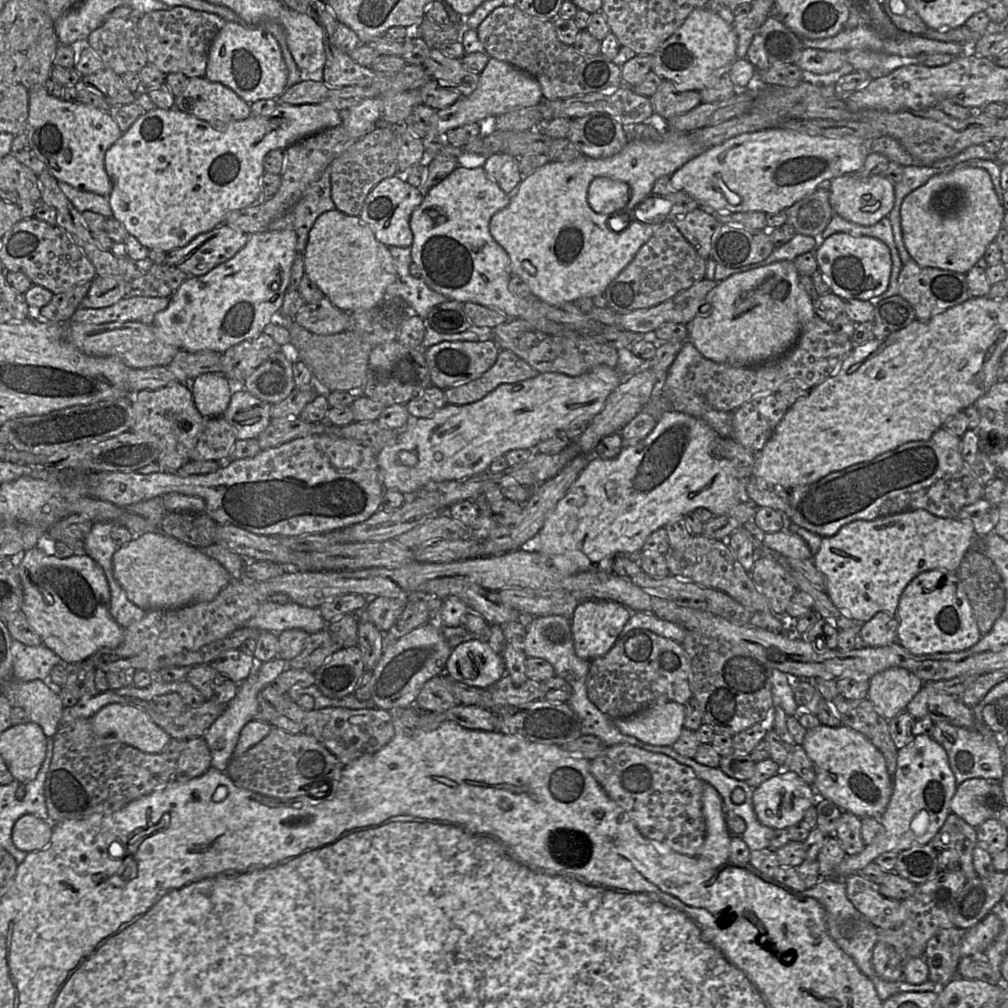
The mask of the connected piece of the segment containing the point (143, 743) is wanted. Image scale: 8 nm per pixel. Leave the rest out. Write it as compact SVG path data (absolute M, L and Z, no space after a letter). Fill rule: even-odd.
M108 704L89 722L96 735L115 737L145 753L161 752L171 739L144 711L130 705Z

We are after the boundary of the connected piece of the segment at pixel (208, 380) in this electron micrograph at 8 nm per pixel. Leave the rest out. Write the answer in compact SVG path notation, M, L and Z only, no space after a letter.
M204 373L190 382L194 404L206 419L224 414L231 399L228 379L221 373Z

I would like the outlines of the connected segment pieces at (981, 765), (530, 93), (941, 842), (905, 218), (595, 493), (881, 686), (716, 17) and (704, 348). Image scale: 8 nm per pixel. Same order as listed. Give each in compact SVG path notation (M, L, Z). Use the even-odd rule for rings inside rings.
M936 721L933 726L932 738L945 749L949 766L955 776L956 786L971 778L994 779L998 780L1000 785L1005 768L1002 763L1002 749L998 746L995 735L987 737L975 729Z
M490 57L485 68L479 73L478 85L474 92L436 111L438 116L436 134L444 136L447 131L454 128L473 122L477 123L486 117L497 117L517 108L535 106L542 100L541 86L532 75L507 62Z
M950 813L944 824L928 844L940 853L954 849L960 857L960 870L966 880L978 876L973 865L973 849L977 845L976 828L969 825L955 813Z
M953 168L932 176L904 198L900 210L903 241L919 266L966 274L984 256L988 245L995 241L1003 227L1004 213L991 176L985 169ZM948 187L961 192L961 201L955 209L939 212L934 207L934 196Z
M667 411L657 421L654 429L634 445L624 446L613 459L591 456L588 465L560 499L544 525L535 536L533 548L552 560L562 575L599 570L612 572L613 558L617 555L637 555L646 539L656 530L666 526L676 517L698 508L709 510L713 516L726 514L739 503L740 480L729 474L712 455L712 445L719 435L704 420L679 411ZM570 517L577 520L574 531L567 529Z
M892 667L869 679L867 699L880 716L890 720L905 711L923 685L924 682L910 671Z
M707 7L690 13L683 24L653 54L652 72L668 80L681 91L701 91L713 87L736 57L737 34L718 13Z
M788 260L774 261L727 277L707 294L705 303L711 305L710 313L696 315L686 325L687 340L704 358L735 367L756 366L781 357L797 342L803 326L816 316L813 300L799 282L793 261Z

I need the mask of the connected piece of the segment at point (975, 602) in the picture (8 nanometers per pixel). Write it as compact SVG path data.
M971 548L955 572L970 603L978 630L981 636L985 635L1005 607L1005 590L1001 576L988 557Z

